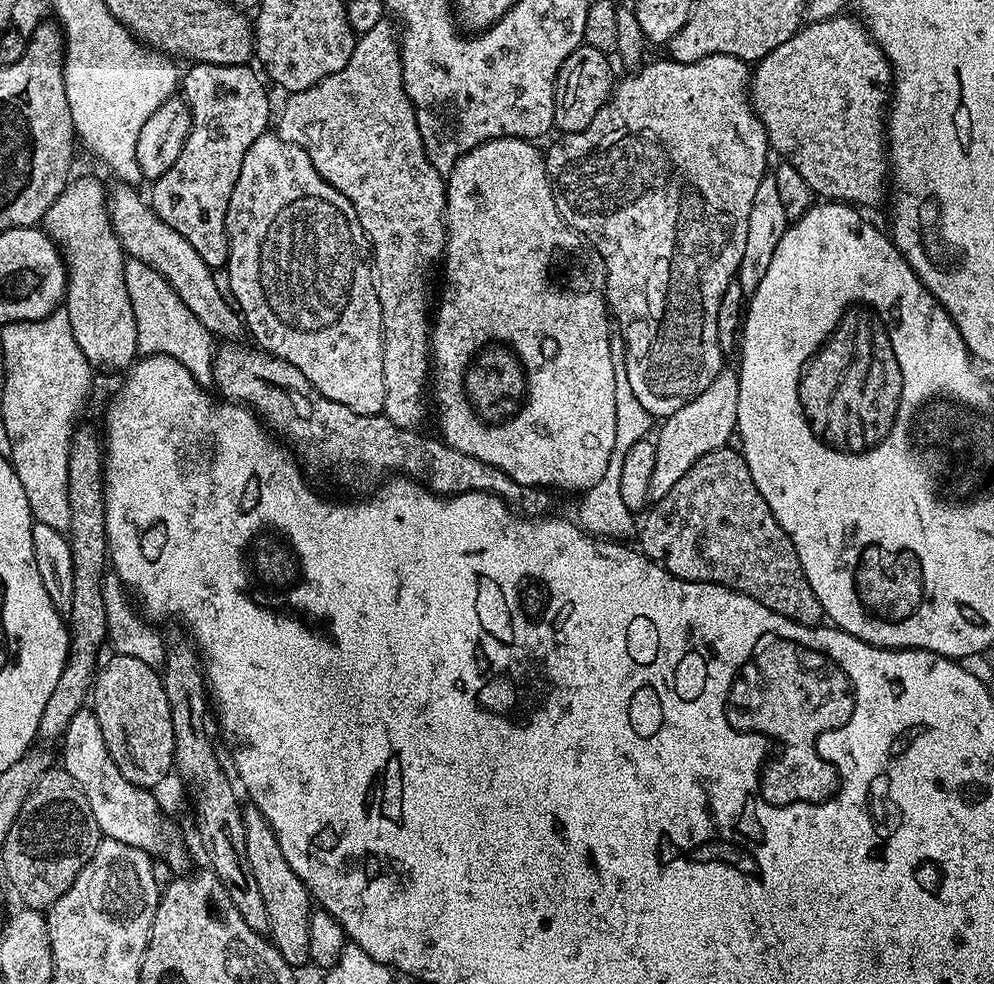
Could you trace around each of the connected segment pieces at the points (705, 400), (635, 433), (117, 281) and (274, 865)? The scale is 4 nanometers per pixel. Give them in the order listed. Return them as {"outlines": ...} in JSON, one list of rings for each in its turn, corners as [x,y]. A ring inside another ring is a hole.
{"outlines":[[[[721,367],[714,382],[710,382],[710,386],[706,386],[706,390],[698,394],[698,398],[686,402],[682,410],[674,410],[674,414],[663,417],[661,424],[664,425],[661,426],[660,433],[658,428],[654,436],[656,454],[654,475],[650,478],[649,501],[666,498],[666,494],[670,494],[671,488],[674,487],[674,482],[678,482],[678,478],[682,478],[682,474],[686,474],[686,470],[690,470],[690,466],[698,462],[698,458],[725,447],[731,441],[728,440],[731,436],[733,439],[738,422],[739,390],[740,377],[737,369]]],[[[616,342],[612,345],[614,358],[614,414],[616,415],[616,433],[614,434],[614,450],[610,466],[606,466],[606,474],[594,486],[590,486],[583,493],[580,500],[580,517],[578,523],[585,532],[606,540],[628,542],[637,535],[637,517],[628,509],[626,502],[622,502],[620,487],[622,486],[623,461],[630,454],[634,442],[645,439],[653,431],[654,417],[634,398],[634,390],[630,386],[630,377],[626,374],[626,350],[623,343]],[[653,424],[653,428],[652,428]],[[648,431],[650,431],[648,433]]],[[[82,176],[69,181],[62,194],[53,202],[44,214],[42,226],[48,236],[57,242],[68,270],[68,282],[65,288],[64,311],[70,318],[74,340],[78,348],[94,368],[112,370],[127,369],[137,357],[137,322],[134,321],[133,307],[129,291],[126,290],[124,262],[126,253],[113,230],[107,206],[107,189],[92,176]]],[[[254,806],[244,808],[244,825],[246,826],[246,858],[250,858],[250,870],[254,870],[254,879],[258,881],[258,890],[262,890],[262,899],[266,902],[266,911],[270,913],[270,930],[268,934],[278,954],[286,958],[293,966],[307,965],[310,954],[310,918],[314,911],[314,901],[308,895],[304,880],[290,870],[290,862],[278,846],[278,838],[268,819]]]]}

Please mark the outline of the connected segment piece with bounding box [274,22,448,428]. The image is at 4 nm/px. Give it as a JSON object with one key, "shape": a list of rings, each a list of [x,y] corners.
{"shape":[[[383,22],[366,33],[360,34],[354,46],[354,54],[350,54],[350,62],[346,62],[346,66],[341,72],[322,78],[322,82],[318,82],[306,90],[291,93],[287,99],[284,109],[280,112],[280,121],[277,124],[275,121],[274,124],[276,135],[281,136],[288,144],[302,146],[302,150],[306,150],[306,154],[310,154],[310,162],[314,162],[314,170],[318,170],[318,174],[322,174],[322,178],[326,182],[330,182],[330,186],[334,186],[334,190],[341,192],[352,203],[364,235],[368,238],[370,256],[374,261],[376,293],[378,294],[378,302],[382,306],[382,326],[384,327],[382,379],[386,382],[386,402],[382,415],[390,422],[394,422],[399,428],[411,425],[413,423],[412,416],[418,415],[424,408],[424,396],[426,400],[426,389],[430,384],[430,304],[428,308],[428,299],[432,296],[432,271],[435,268],[437,271],[438,265],[443,261],[444,243],[448,240],[448,225],[446,223],[448,189],[445,177],[438,170],[434,170],[434,166],[426,158],[426,150],[422,146],[422,134],[418,134],[416,111],[404,89],[397,29],[391,23]]]}

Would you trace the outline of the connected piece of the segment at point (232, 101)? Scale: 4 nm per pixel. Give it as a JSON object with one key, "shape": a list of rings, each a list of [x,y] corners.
{"shape":[[[193,63],[189,68],[192,69],[182,76],[182,95],[192,109],[192,129],[182,154],[178,154],[178,162],[151,185],[150,203],[166,226],[174,226],[202,254],[206,266],[223,269],[228,263],[226,214],[230,194],[234,194],[246,150],[254,146],[263,132],[269,131],[268,115],[272,108],[268,105],[265,81],[259,75],[256,77],[251,67]]]}

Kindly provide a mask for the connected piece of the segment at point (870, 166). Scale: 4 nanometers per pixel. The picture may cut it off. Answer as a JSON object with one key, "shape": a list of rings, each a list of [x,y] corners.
{"shape":[[[841,14],[828,20],[808,22],[782,46],[770,50],[750,76],[750,99],[756,116],[768,131],[768,142],[787,164],[794,166],[810,190],[828,202],[872,208],[884,200],[884,180],[890,176],[886,151],[886,113],[894,87],[892,65],[873,40],[871,32],[855,15]]]}

